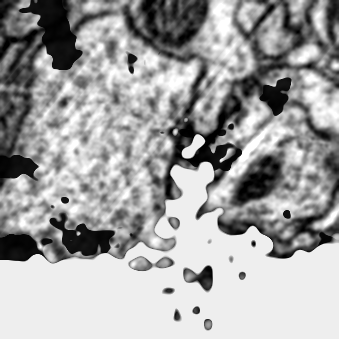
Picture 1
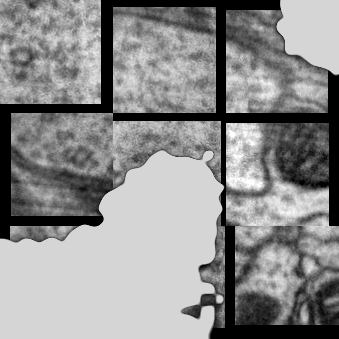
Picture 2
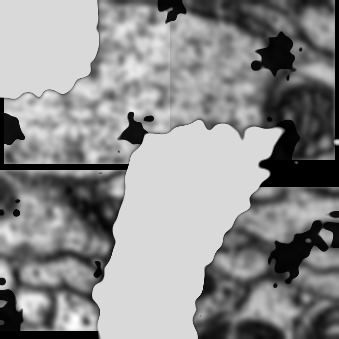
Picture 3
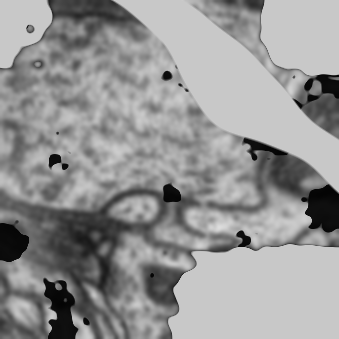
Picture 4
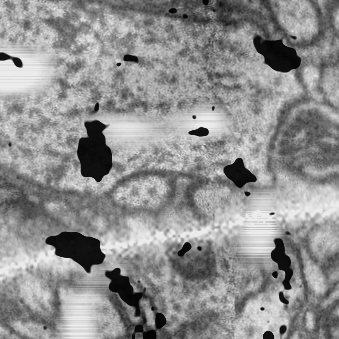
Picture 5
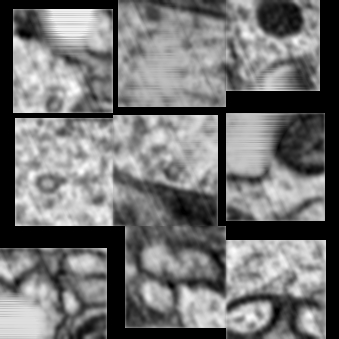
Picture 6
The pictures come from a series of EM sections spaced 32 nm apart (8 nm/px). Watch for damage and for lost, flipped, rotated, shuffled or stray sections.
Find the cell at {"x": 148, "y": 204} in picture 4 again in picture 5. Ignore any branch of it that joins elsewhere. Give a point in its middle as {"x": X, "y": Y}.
{"x": 146, "y": 193}

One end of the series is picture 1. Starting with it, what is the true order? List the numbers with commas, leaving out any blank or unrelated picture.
1, 5, 4, 6, 2, 3

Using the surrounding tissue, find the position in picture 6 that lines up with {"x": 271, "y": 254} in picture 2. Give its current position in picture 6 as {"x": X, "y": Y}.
{"x": 31, "y": 289}

